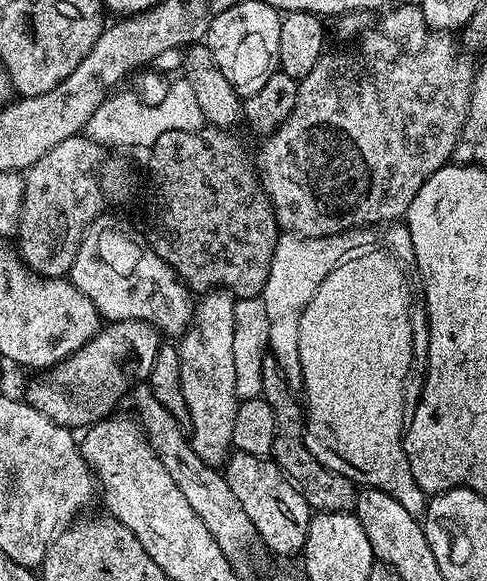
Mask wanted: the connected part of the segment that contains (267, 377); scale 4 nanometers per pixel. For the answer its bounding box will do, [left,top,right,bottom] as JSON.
[261,357,357,512]

